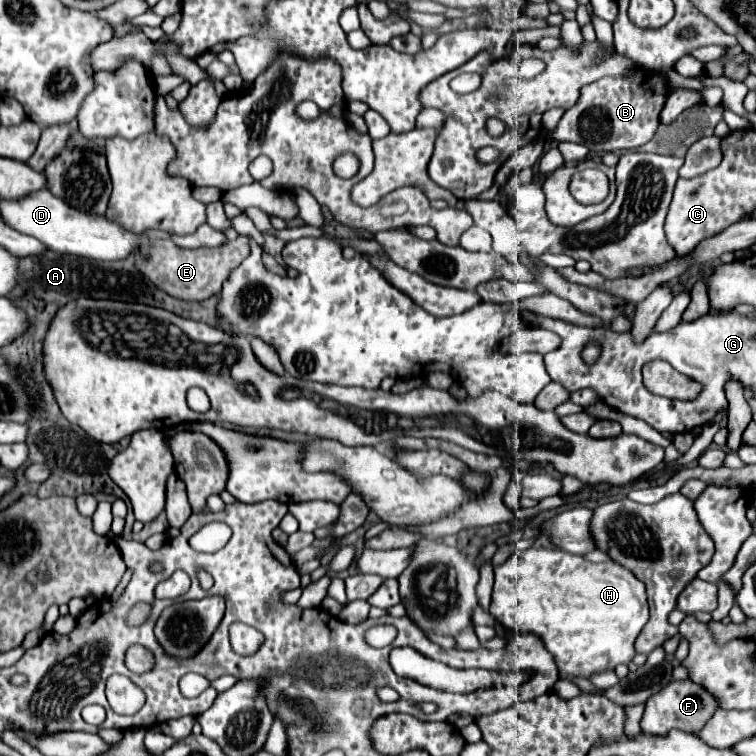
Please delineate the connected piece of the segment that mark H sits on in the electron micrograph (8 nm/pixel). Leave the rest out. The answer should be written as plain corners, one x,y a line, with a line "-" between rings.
557,548
517,550
499,564
489,612
515,632
533,632
543,638
563,680
569,680
571,676
589,678
593,672
613,670
617,664
629,664
635,654
636,638
649,620
645,584
637,580
631,570
625,566
621,568
621,564
611,560
595,564

